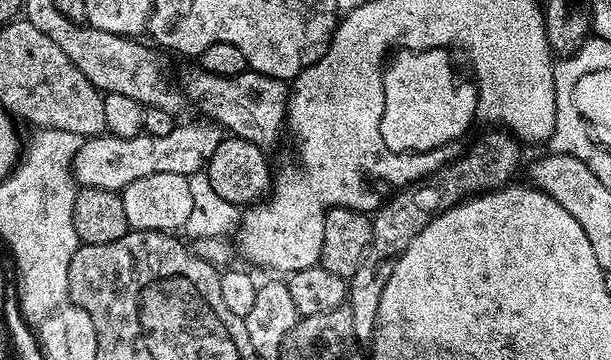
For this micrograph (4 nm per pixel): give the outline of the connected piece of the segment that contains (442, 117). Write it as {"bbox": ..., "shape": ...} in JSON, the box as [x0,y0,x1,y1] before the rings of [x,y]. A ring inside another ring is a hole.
{"bbox":[378,48,477,153],"shape":[[[447,48],[402,49],[397,54],[385,64],[380,84],[380,89],[384,93],[384,105],[378,116],[382,134],[381,146],[395,153],[425,153],[453,144],[453,139],[460,138],[473,123],[476,123],[477,86],[469,78],[466,80],[458,76],[458,71],[450,60],[451,52]]]}

